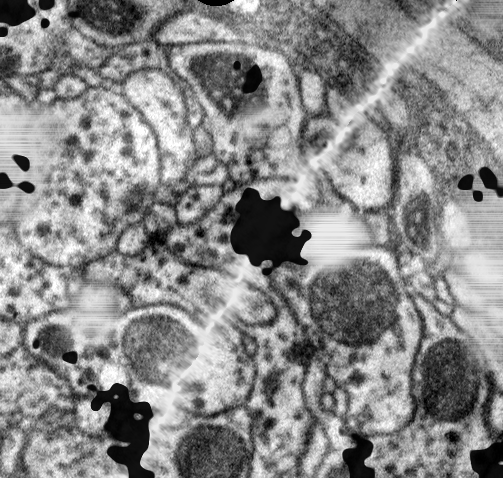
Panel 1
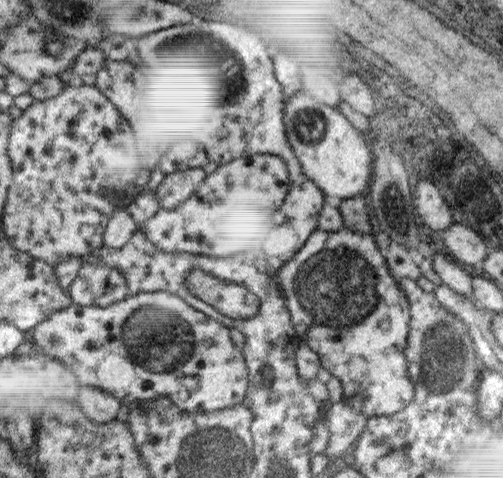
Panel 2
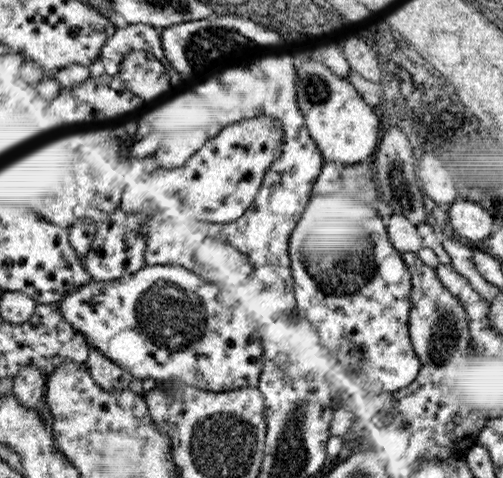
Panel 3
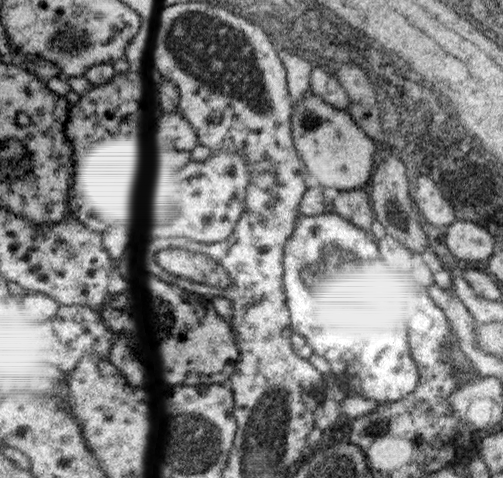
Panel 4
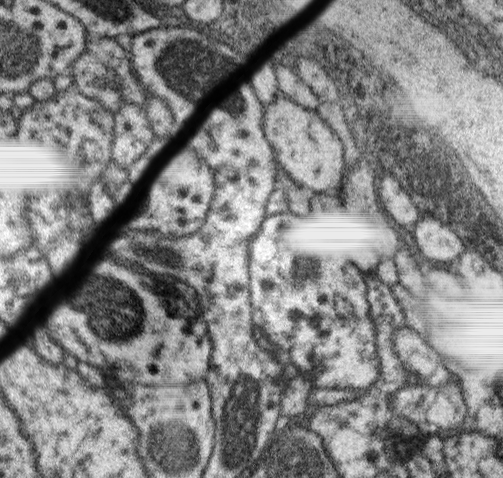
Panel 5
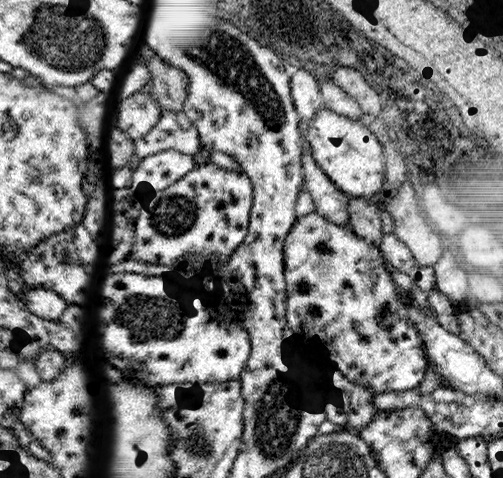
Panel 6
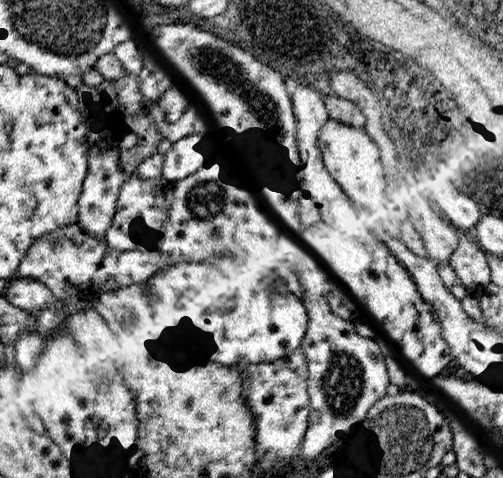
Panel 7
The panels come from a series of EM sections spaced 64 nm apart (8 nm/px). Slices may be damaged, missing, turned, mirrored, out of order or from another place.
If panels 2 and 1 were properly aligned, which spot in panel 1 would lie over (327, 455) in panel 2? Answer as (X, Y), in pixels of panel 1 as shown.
(325, 466)

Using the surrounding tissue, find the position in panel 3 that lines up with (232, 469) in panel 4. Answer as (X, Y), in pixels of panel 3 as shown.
(264, 473)

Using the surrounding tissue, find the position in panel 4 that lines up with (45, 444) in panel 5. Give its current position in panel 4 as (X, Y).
(121, 446)

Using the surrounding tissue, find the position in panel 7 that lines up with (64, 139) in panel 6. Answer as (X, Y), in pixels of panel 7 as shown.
(61, 128)

